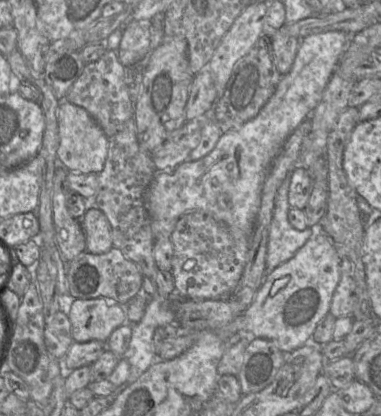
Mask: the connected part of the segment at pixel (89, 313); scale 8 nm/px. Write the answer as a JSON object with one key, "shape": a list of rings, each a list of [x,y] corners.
{"shape":[[[98,297],[74,299],[68,318],[75,342],[106,342],[112,332],[126,323],[126,307],[114,299]]]}

